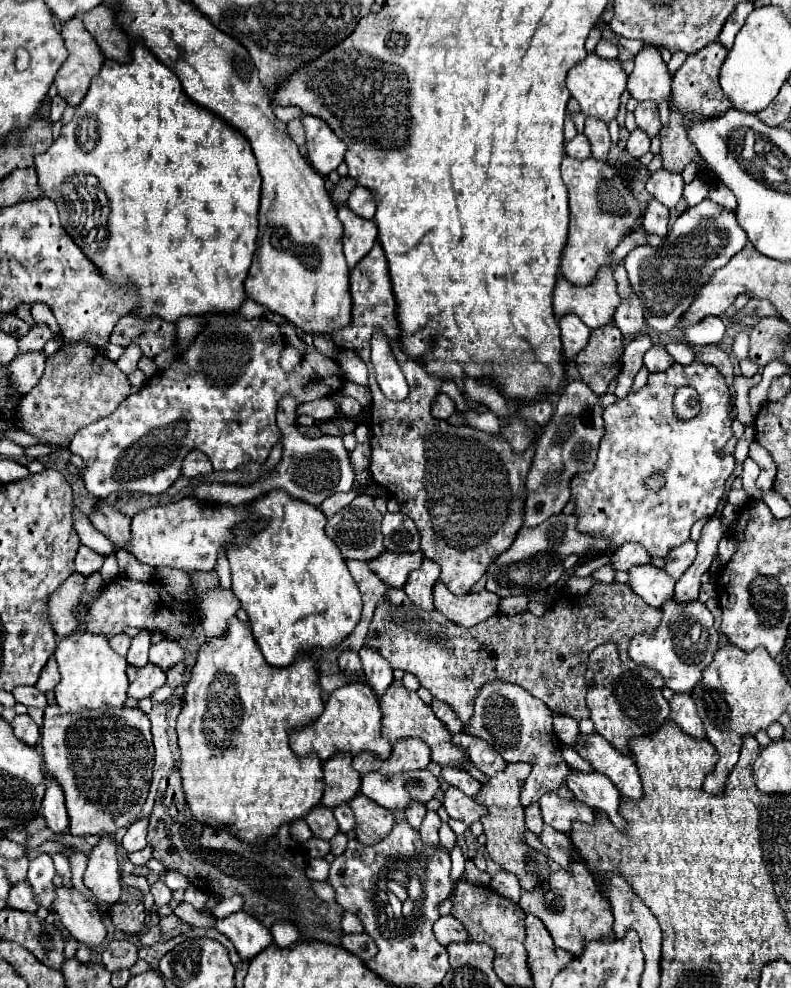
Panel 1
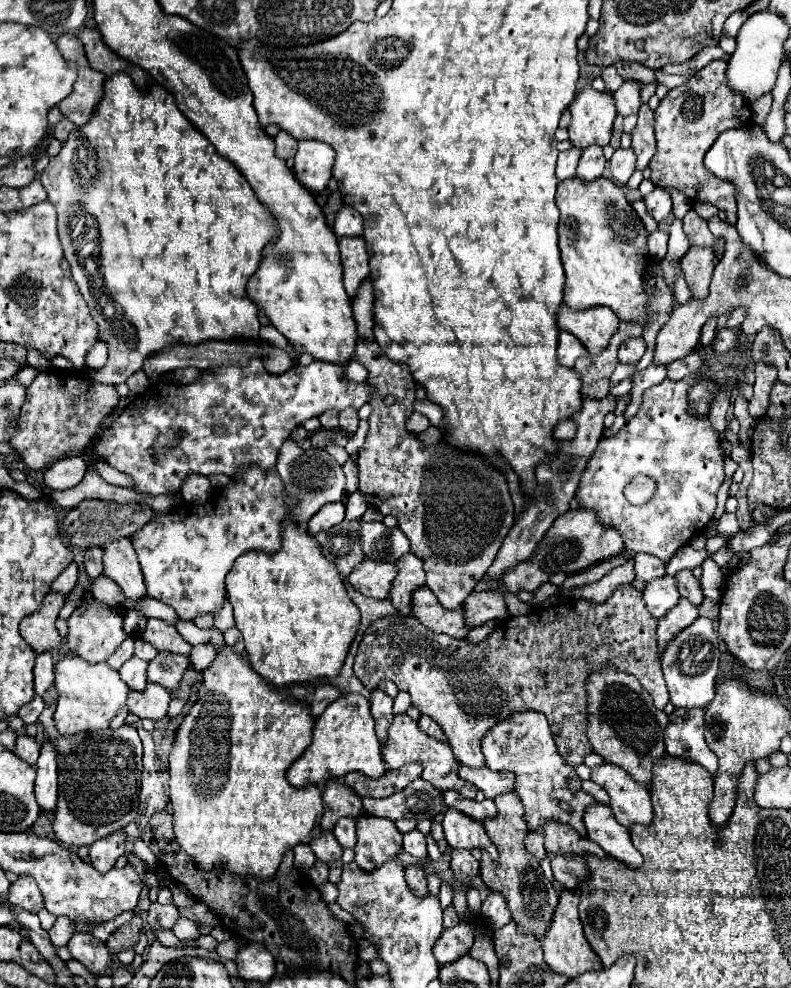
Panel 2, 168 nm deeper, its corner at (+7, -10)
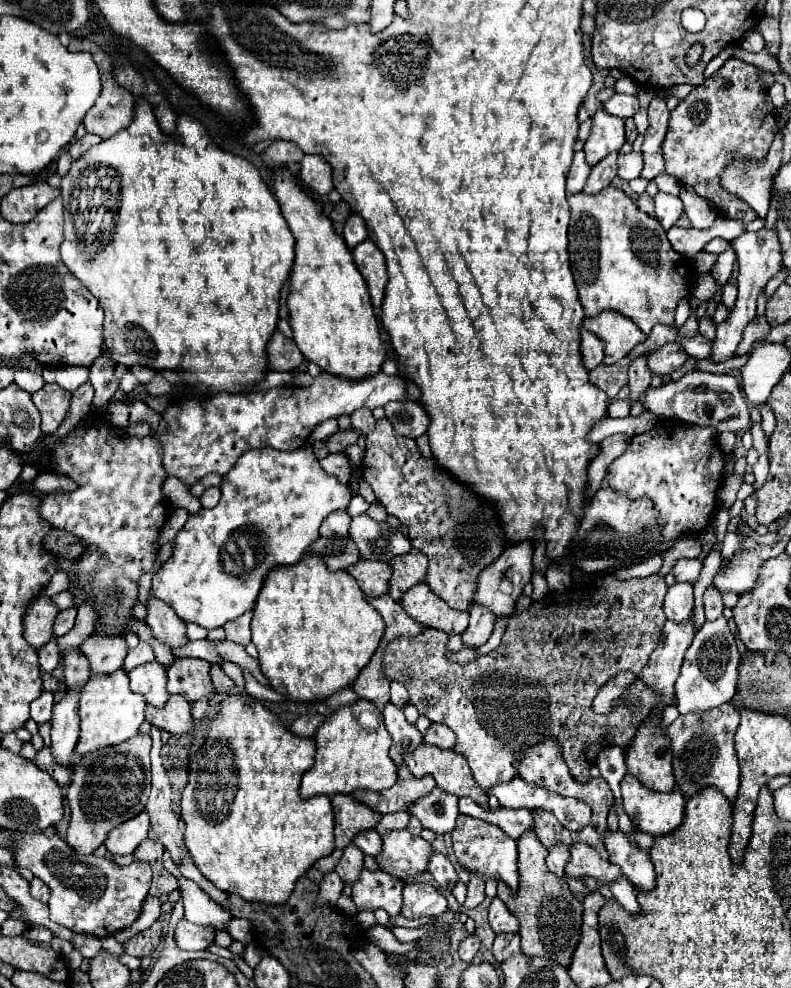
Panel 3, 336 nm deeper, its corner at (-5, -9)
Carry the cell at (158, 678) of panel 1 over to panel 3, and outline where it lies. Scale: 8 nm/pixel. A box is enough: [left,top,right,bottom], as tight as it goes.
[146,696,194,736]

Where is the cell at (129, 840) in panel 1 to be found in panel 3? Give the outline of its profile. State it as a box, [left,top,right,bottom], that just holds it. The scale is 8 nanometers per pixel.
[12,832,152,938]

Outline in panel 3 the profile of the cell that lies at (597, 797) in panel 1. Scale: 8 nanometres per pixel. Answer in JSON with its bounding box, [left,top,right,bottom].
[606,832,656,892]

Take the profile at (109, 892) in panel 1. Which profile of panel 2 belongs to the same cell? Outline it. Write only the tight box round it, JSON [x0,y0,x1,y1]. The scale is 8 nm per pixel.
[90,831,126,873]

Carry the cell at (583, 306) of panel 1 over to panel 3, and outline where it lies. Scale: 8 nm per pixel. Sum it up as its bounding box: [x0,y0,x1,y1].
[584,310,646,364]

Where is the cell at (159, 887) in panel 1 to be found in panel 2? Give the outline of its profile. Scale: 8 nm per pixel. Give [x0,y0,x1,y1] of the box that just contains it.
[146,901,180,929]

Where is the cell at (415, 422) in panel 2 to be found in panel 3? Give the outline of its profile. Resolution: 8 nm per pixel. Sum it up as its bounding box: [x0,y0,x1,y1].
[384,402,430,438]

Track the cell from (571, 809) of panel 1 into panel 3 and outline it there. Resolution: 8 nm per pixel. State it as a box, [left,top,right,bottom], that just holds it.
[566,844,620,882]

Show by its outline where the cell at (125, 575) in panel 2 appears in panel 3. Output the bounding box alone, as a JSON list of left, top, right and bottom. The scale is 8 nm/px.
[148,596,188,648]

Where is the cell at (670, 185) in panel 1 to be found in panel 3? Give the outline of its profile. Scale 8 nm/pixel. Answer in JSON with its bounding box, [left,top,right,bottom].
[654,192,682,230]

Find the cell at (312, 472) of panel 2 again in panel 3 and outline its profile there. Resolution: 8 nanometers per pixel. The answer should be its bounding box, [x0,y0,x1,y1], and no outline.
[320,454,352,482]

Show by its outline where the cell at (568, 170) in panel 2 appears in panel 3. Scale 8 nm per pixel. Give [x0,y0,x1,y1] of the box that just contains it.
[566,152,590,194]

